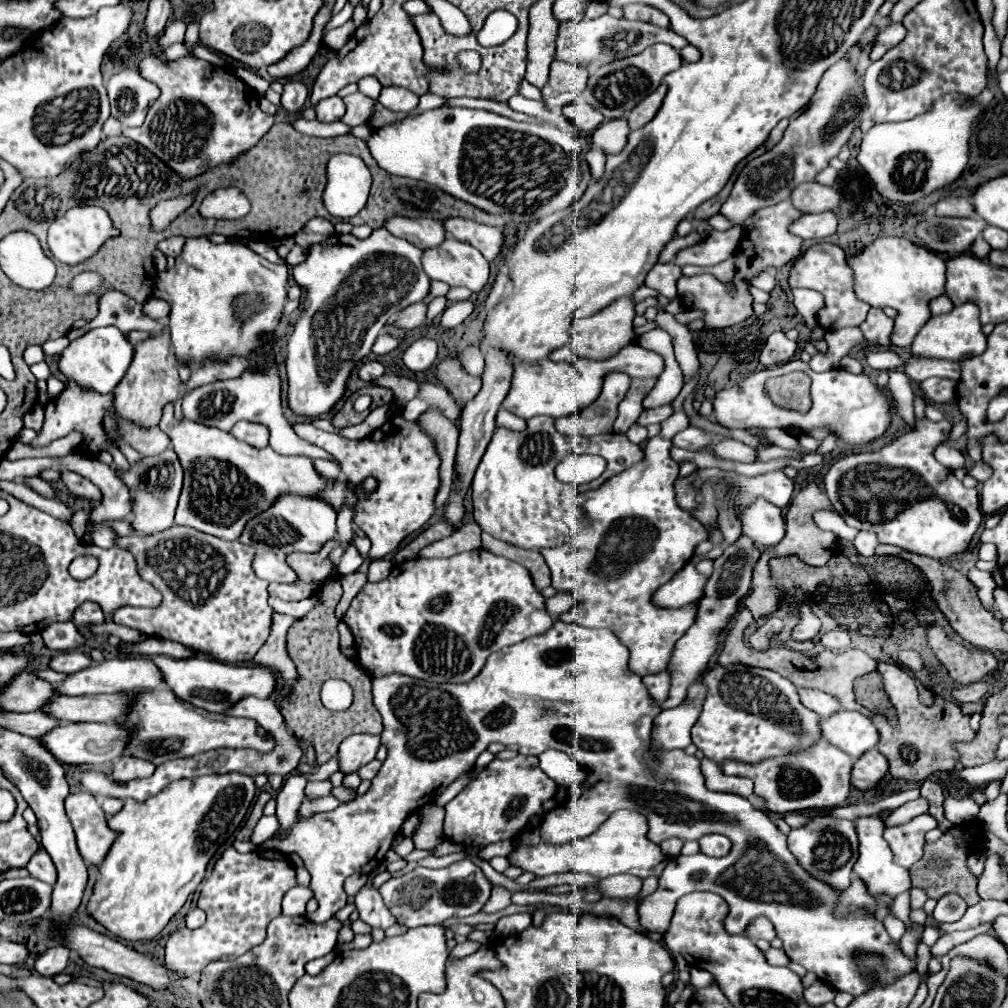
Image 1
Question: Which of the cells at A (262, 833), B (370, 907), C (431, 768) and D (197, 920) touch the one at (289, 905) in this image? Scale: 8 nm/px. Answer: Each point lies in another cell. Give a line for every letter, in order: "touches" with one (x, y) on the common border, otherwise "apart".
A: apart
B: apart
C: touches (311, 890)
D: apart

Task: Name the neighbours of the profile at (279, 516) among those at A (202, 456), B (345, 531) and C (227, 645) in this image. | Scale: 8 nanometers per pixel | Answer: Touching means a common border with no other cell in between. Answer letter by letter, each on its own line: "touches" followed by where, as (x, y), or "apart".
A: touches (288, 493)
B: touches (335, 523)
C: touches (247, 544)

